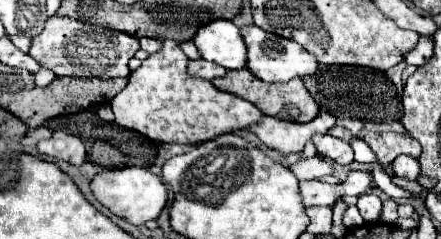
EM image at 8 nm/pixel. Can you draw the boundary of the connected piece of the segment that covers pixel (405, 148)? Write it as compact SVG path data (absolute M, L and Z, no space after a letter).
M367 133L361 139L373 149L383 167L393 163L397 155L419 157L421 153L421 145L415 139L399 133Z

